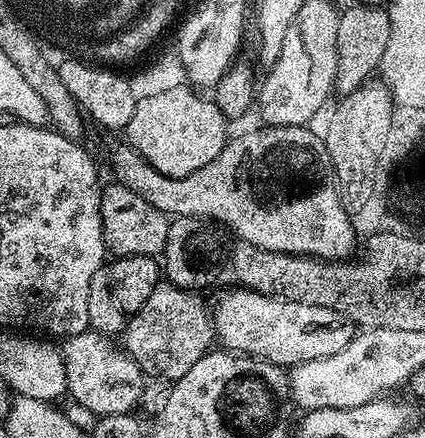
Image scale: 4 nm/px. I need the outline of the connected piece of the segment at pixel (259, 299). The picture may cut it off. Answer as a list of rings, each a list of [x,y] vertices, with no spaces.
[[[234,289],[225,291],[215,306],[213,302],[213,321],[216,339],[237,354],[254,354],[275,366],[290,368],[341,352],[357,333],[355,323],[336,310]]]

